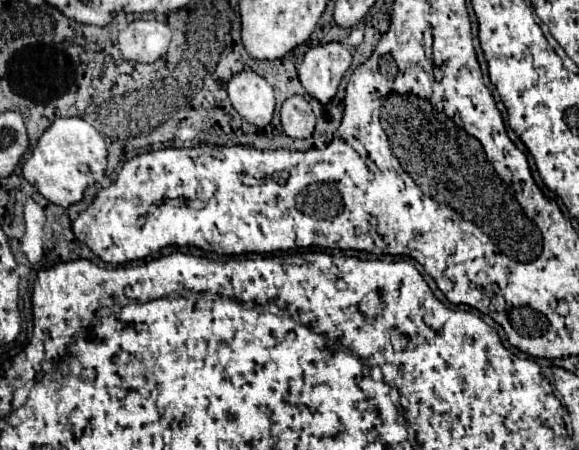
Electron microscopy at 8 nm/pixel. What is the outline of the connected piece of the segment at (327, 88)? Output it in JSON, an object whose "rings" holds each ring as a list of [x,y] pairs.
{"rings":[[[325,43],[311,47],[299,65],[299,81],[305,91],[319,103],[329,103],[351,65],[351,53],[341,43]]]}

